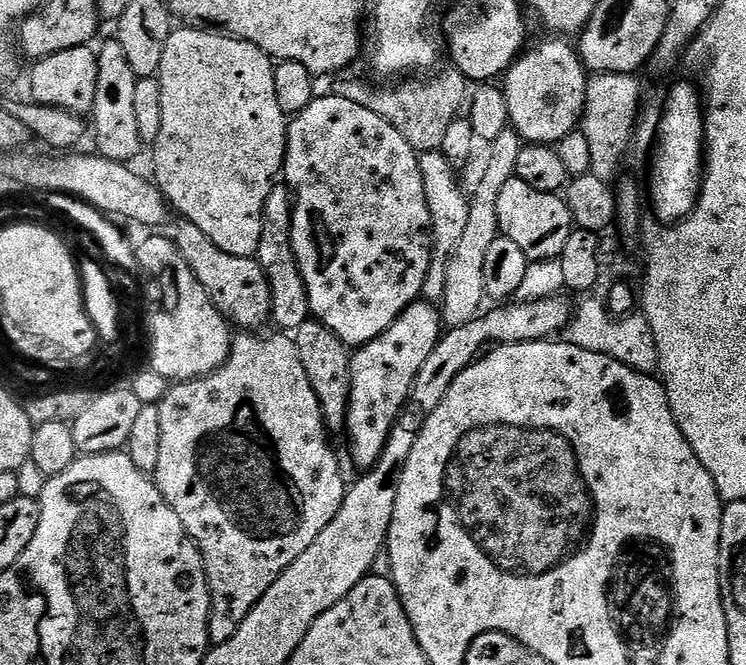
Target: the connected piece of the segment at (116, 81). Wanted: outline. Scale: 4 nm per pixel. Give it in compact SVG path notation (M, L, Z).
M109 38L96 52L98 58L98 90L94 90L94 106L90 113L90 132L96 135L95 151L108 160L128 164L145 147L138 134L134 111L134 86L137 77L120 41Z

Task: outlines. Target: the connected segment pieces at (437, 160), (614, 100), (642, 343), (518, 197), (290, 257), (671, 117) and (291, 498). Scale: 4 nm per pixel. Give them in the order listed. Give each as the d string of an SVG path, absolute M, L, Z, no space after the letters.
M432 150L419 155L419 169L422 172L423 185L426 186L427 205L430 206L433 248L432 264L427 272L426 282L423 283L421 297L429 303L437 303L443 299L446 288L446 273L449 260L454 250L462 240L463 231L470 218L471 199L458 184L455 165L443 154L443 151Z
M601 72L588 81L582 131L590 142L592 172L612 178L620 168L620 159L628 152L628 136L636 132L636 119L640 116L640 84L635 75L619 76Z
M592 298L581 299L584 301L582 301L580 305L578 303L575 305L572 320L562 333L563 339L567 341L567 343L578 346L582 350L590 350L594 354L606 354L606 358L614 358L618 362L622 362L626 366L630 366L639 372L655 373L660 367L660 358L654 340L654 330L650 326L650 322L647 318L643 314L614 316L608 311L603 299L588 299Z
M513 178L498 194L498 226L500 235L515 242L529 262L559 260L574 230L570 206L563 195L534 190L526 182Z
M287 187L273 188L264 207L262 242L258 246L255 259L259 260L272 291L272 319L280 330L295 330L312 316L310 298L306 292L306 282L300 273L296 255L292 249L292 206L294 197Z
M676 84L668 92L664 113L660 116L660 133L656 136L656 157L652 160L652 196L661 221L679 222L696 208L706 171L705 105L702 92L692 84Z
M248 330L243 334L237 335L232 342L232 354L229 356L226 363L221 368L214 370L208 376L200 376L197 380L181 380L173 383L167 394L160 399L159 405L145 404L140 409L137 421L134 422L133 429L130 430L130 438L126 445L128 456L134 462L134 466L138 466L138 470L152 474L158 490L166 498L166 502L174 510L174 514L178 514L178 518L182 518L182 526L186 526L186 530L190 534L190 538L198 546L198 550L204 556L204 565L206 566L206 574L208 575L208 585L212 591L212 609L210 610L210 618L208 619L208 638L213 645L226 642L238 630L238 626L242 626L242 622L250 614L250 610L256 608L256 603L266 594L266 590L270 590L270 586L274 586L274 582L278 582L278 578L287 570L294 561L302 558L302 554L306 554L306 550L310 550L310 546L314 543L314 538L318 538L318 534L322 530L326 530L326 526L330 526L330 522L334 522L334 514L338 514L338 510L342 510L342 502L344 501L344 494L346 491L346 483L344 484L344 472L340 469L340 460L336 457L336 452L332 449L330 433L328 427L324 425L324 411L320 408L318 402L318 394L314 394L314 386L310 382L310 378L306 374L306 369L302 367L302 362L298 358L298 350L296 349L296 341L291 335L276 334L280 336L260 336L264 334L257 334L255 331Z

